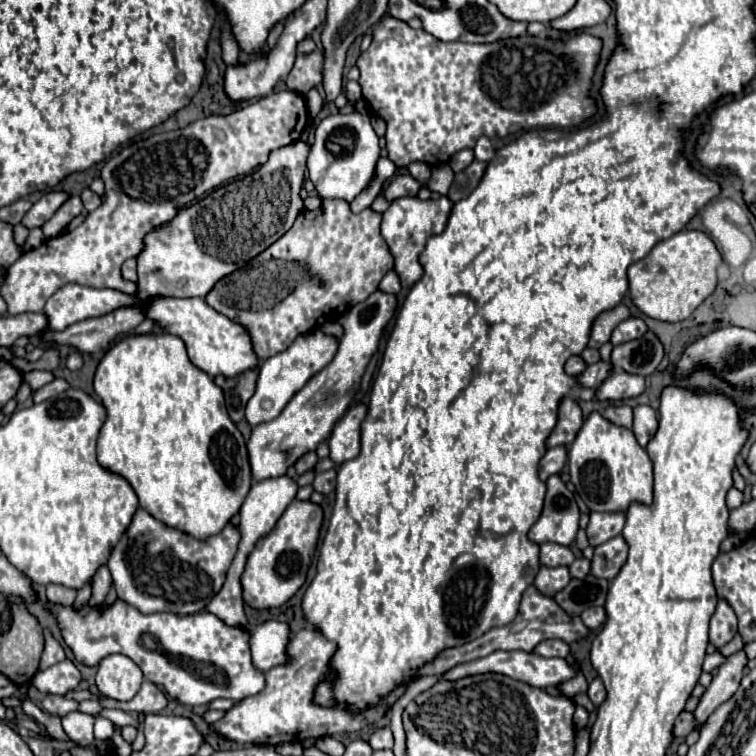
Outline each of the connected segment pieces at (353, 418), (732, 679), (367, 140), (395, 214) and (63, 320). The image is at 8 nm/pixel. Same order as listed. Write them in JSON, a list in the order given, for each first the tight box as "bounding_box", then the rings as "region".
[{"bounding_box":[327,404,367,466],"region":[[[357,404],[349,408],[345,416],[333,426],[327,444],[329,444],[329,458],[335,462],[335,466],[359,454],[359,428],[365,414],[367,414],[367,406]]]},{"bounding_box":[686,652,747,746],"region":[[[737,652],[733,656],[727,658],[727,662],[719,668],[717,676],[713,678],[713,682],[709,684],[709,688],[705,690],[699,706],[697,706],[697,728],[693,730],[686,737],[686,744],[691,746],[695,744],[699,738],[700,729],[703,726],[703,722],[723,704],[727,702],[735,690],[739,688],[739,682],[743,678],[743,666],[747,664],[747,656],[745,652]]]},{"bounding_box":[307,114,380,202],"region":[[[333,114],[321,120],[315,130],[315,140],[307,158],[309,178],[321,198],[341,198],[351,202],[373,178],[380,158],[379,138],[367,114]]]},{"bounding_box":[381,196,453,288],"region":[[[407,196],[407,198],[397,198],[389,204],[389,208],[383,212],[383,222],[381,222],[381,234],[391,250],[393,256],[393,270],[401,278],[403,288],[411,288],[421,276],[423,268],[419,264],[419,254],[423,252],[423,246],[429,236],[441,234],[447,226],[447,218],[451,214],[453,202],[447,196],[441,196],[437,200],[419,200],[417,196]]]},{"bounding_box":[45,284,137,330],"region":[[[67,284],[59,288],[45,304],[49,328],[65,330],[69,324],[105,316],[117,308],[135,306],[137,294],[123,294],[111,288],[87,288],[79,284]]]}]

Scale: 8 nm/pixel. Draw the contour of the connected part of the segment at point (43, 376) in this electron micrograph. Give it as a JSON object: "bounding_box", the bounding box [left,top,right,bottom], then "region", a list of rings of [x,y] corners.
{"bounding_box":[23,370,53,390],"region":[[[33,370],[33,372],[25,372],[23,374],[23,380],[31,386],[31,390],[39,390],[43,384],[51,382],[53,380],[53,374],[51,372],[43,372],[43,370]]]}

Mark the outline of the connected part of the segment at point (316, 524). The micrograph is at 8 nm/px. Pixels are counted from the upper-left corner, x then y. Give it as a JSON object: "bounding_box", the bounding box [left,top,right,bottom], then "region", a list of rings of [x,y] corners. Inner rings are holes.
{"bounding_box":[241,500,323,608],"region":[[[293,500],[283,516],[277,520],[275,528],[265,534],[253,548],[245,572],[241,576],[243,598],[253,608],[279,608],[285,604],[305,582],[311,556],[315,552],[319,530],[323,524],[323,510],[311,500]]]}

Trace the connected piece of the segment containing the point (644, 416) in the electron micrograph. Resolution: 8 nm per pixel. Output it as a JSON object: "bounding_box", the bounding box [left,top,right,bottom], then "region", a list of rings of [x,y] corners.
{"bounding_box":[633,406,659,446],"region":[[[635,406],[635,422],[633,422],[633,434],[639,442],[639,446],[647,446],[649,440],[655,436],[655,430],[659,428],[657,412],[651,406]]]}

